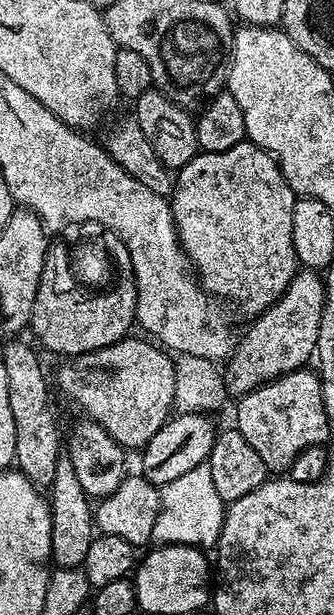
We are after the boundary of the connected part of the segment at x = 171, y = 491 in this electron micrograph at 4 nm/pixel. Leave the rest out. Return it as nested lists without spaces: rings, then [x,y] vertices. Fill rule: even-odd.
[[[208,463],[195,466],[189,472],[167,483],[160,490],[160,509],[154,523],[153,540],[160,545],[186,544],[202,549],[213,548],[220,540],[226,504],[214,486]]]

